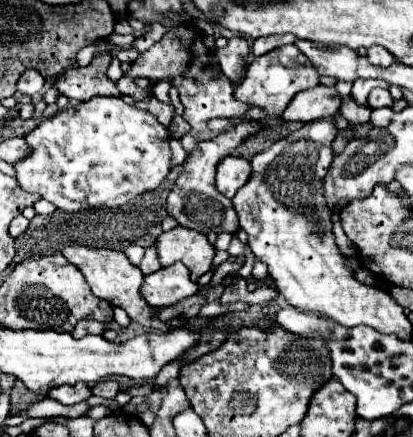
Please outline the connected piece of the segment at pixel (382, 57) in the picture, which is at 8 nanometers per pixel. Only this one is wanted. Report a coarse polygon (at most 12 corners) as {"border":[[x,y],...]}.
{"border":[[370,47],[366,57],[376,67],[390,67],[394,63],[386,49]]}

